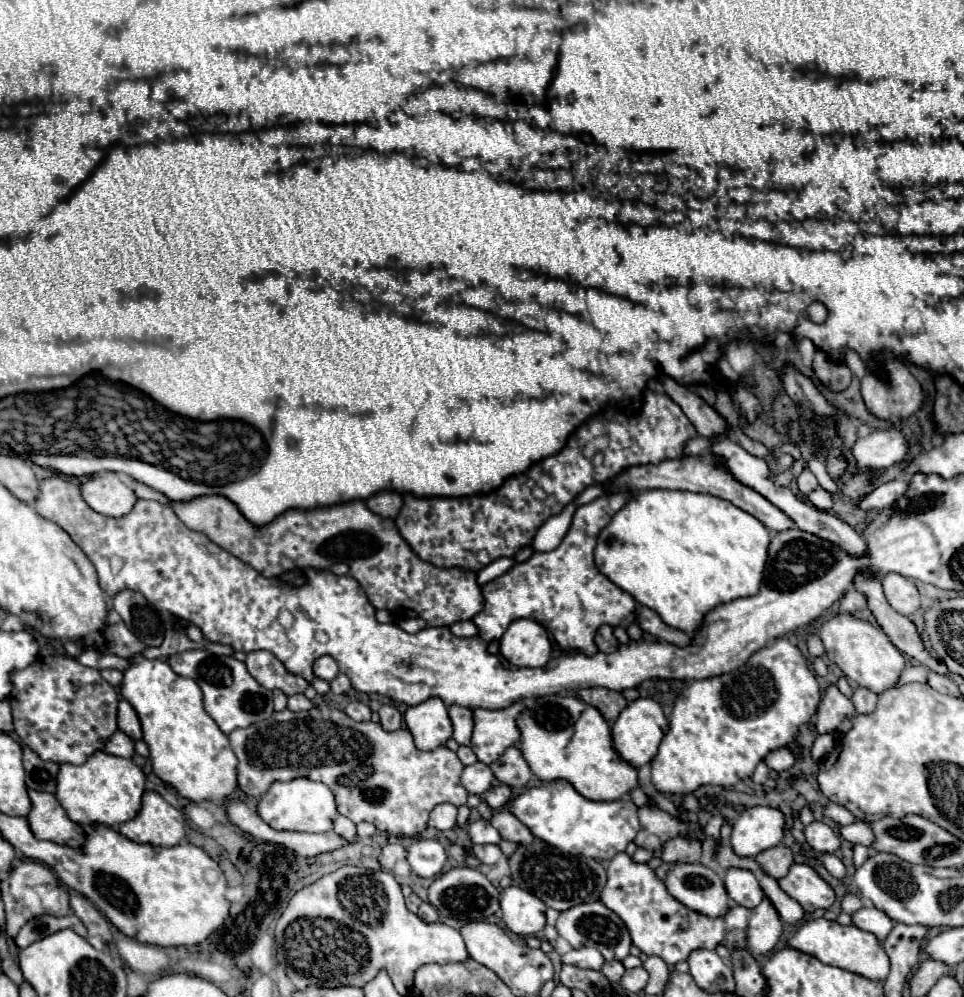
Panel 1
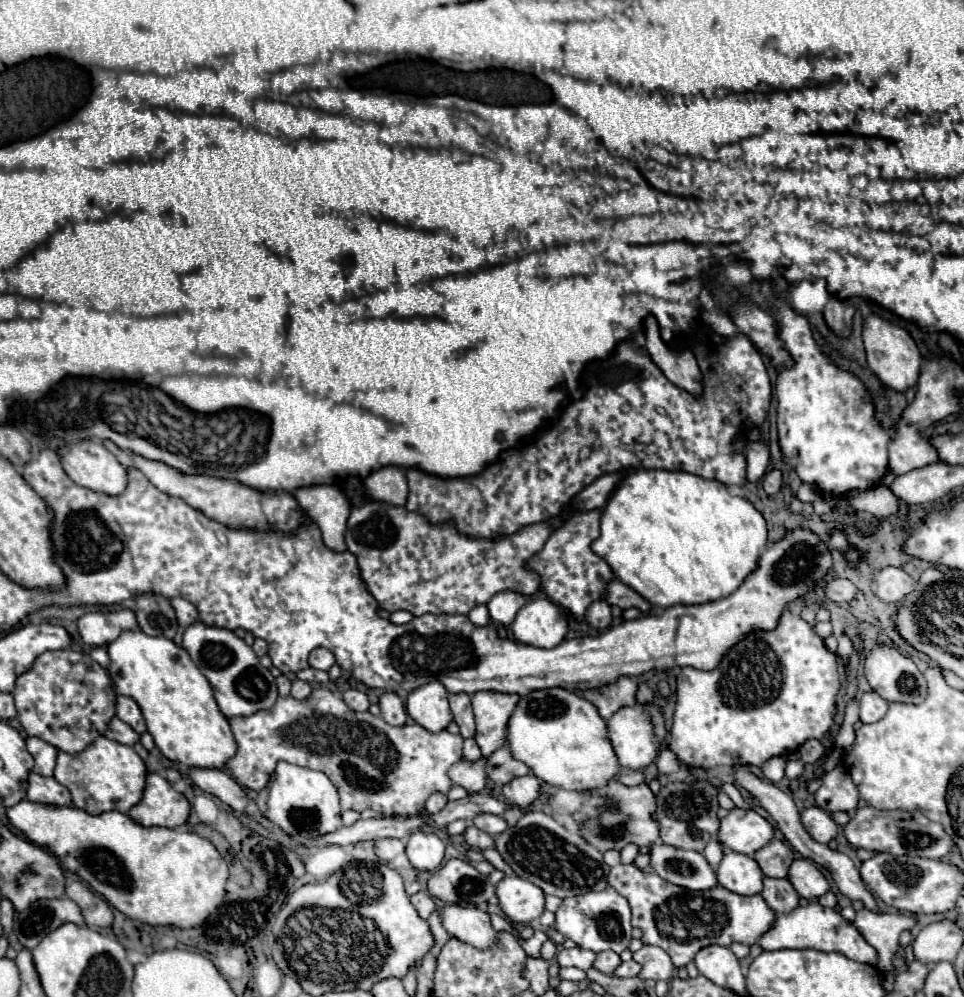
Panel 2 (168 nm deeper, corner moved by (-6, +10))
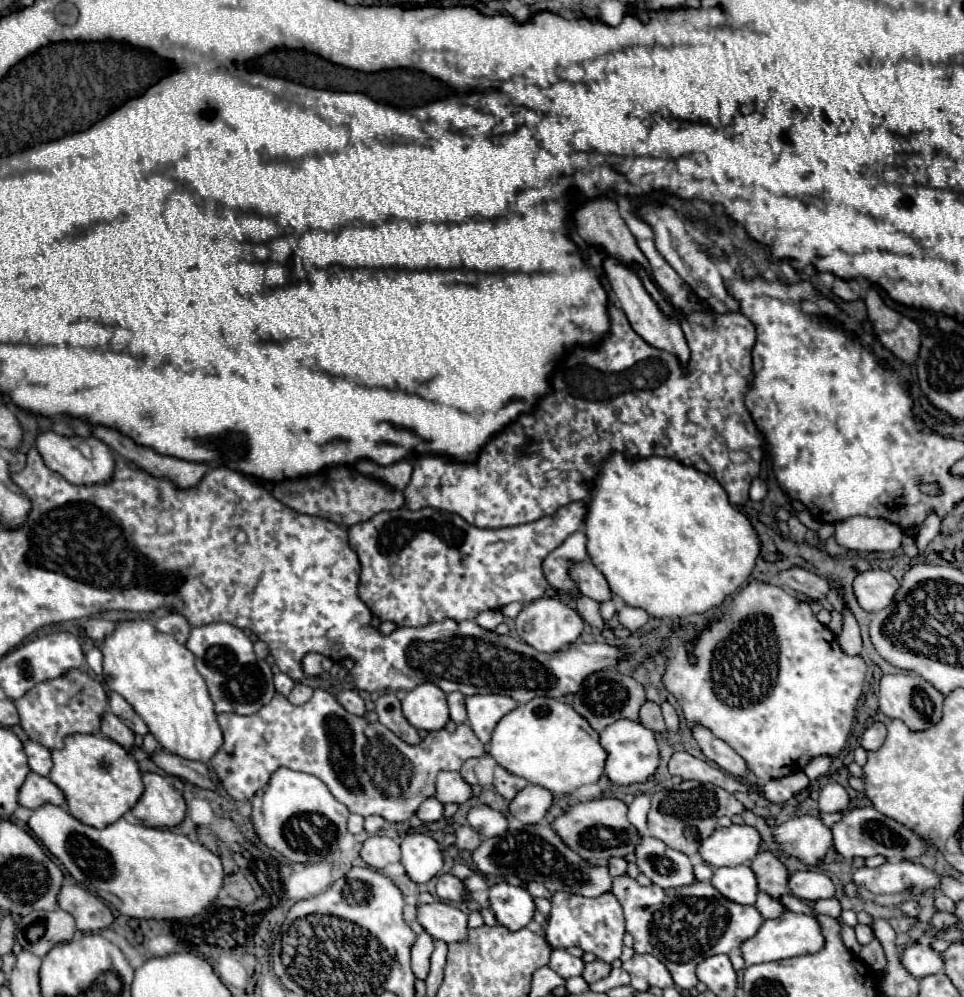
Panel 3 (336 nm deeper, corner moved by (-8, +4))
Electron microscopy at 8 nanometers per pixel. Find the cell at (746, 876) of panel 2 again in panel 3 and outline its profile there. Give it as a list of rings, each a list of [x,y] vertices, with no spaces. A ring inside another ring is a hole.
[[[748,866],[716,868],[712,876],[712,886],[728,900],[736,904],[754,904],[758,894],[756,876]]]

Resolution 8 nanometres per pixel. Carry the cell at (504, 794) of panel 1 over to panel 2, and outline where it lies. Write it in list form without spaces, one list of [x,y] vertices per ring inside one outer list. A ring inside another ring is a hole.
[[[532,774],[522,778],[512,778],[506,786],[502,786],[502,796],[510,804],[510,810],[504,814],[508,826],[514,826],[514,822],[522,818],[524,810],[538,798],[538,794],[540,794],[540,782]]]

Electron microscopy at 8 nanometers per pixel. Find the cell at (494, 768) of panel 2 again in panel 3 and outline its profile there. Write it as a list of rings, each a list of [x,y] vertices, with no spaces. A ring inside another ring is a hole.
[[[496,766],[496,778],[494,778],[494,788],[500,796],[504,796],[506,800],[512,800],[516,796],[516,792],[520,792],[528,782],[520,776],[514,776],[510,772],[506,772],[504,768]]]

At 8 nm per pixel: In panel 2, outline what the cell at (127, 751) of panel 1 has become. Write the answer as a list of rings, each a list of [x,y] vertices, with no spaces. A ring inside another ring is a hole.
[[[112,718],[106,730],[106,738],[116,740],[120,744],[128,744],[128,746],[134,746],[140,740],[140,736],[130,726],[126,726],[126,722],[122,722],[120,718]]]

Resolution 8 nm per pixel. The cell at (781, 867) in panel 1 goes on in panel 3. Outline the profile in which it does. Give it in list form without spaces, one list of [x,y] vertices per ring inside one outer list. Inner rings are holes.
[[[758,852],[750,868],[756,874],[758,888],[770,898],[780,898],[788,892],[788,870],[778,860],[778,856],[770,852]]]

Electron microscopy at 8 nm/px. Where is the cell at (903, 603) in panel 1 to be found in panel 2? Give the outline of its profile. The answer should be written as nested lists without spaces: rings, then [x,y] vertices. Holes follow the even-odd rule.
[[[894,566],[882,568],[874,578],[874,592],[884,602],[900,602],[902,598],[906,598],[906,594],[910,594],[910,590],[914,590],[914,586],[916,582],[912,580],[912,576]]]

